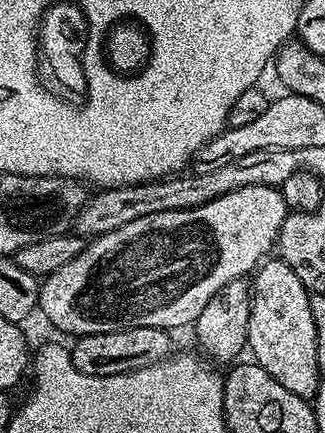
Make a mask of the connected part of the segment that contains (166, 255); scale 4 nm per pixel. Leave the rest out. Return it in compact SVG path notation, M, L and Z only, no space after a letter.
M261 185L229 191L229 195L221 195L201 207L157 211L157 215L133 219L133 223L125 223L117 231L90 238L75 259L42 278L38 312L47 316L49 324L75 337L133 327L176 331L182 325L194 326L213 295L230 281L246 278L264 260L267 254L263 253L276 248L281 223L285 223L288 212L282 192L274 185Z

